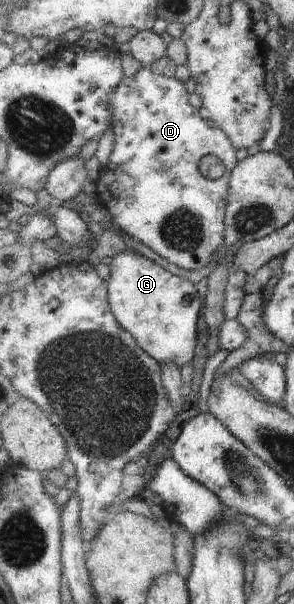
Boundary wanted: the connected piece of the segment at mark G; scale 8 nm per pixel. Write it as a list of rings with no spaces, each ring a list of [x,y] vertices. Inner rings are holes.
[[[131,249],[113,256],[109,269],[110,306],[121,326],[162,365],[191,364],[197,348],[199,316],[204,307],[204,299],[199,296],[195,284],[171,274]]]

